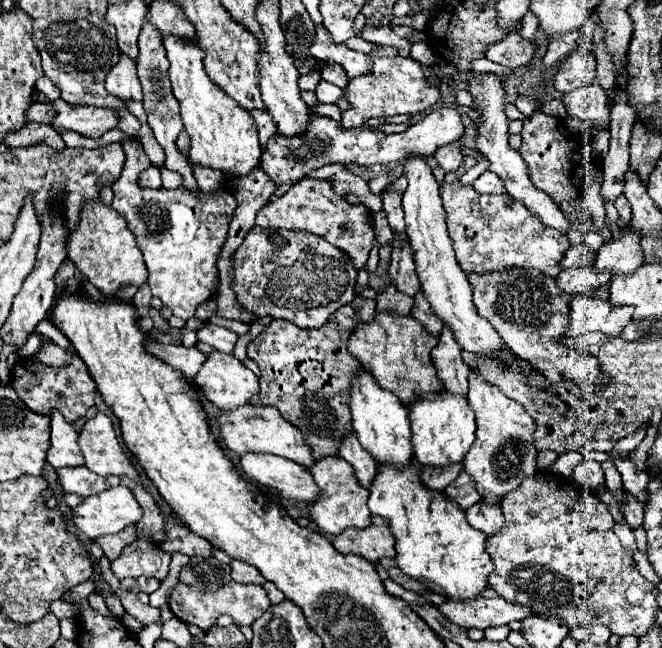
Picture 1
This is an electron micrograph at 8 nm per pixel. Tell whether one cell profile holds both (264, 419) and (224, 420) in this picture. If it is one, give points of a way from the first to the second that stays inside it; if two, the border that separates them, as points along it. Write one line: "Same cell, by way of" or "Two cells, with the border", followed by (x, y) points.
Same cell, by way of (255, 428), (235, 418)

